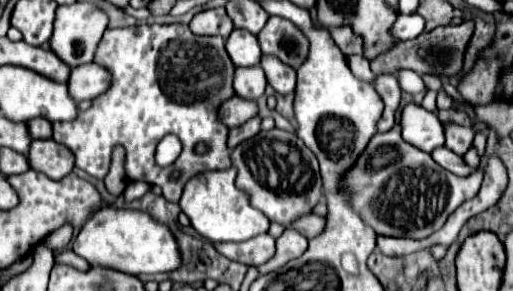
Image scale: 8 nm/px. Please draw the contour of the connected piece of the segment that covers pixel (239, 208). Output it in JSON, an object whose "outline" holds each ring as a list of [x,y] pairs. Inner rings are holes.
{"outline":[[[236,167],[200,173],[190,179],[184,187],[180,207],[188,215],[192,227],[212,243],[240,243],[268,233],[270,229],[268,217],[250,205],[250,195],[246,191],[236,187]]]}

